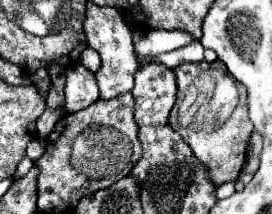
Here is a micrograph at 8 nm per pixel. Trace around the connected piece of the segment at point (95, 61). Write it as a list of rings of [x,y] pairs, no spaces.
[[[88,47],[80,57],[80,63],[86,65],[88,70],[96,73],[101,66],[101,58],[97,51],[94,51],[91,47]]]

